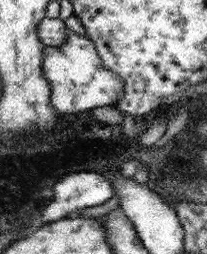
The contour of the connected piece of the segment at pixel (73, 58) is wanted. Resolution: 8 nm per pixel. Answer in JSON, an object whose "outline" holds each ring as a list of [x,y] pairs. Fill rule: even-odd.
{"outline":[[[65,27],[67,39],[61,47],[43,47],[41,72],[50,86],[50,105],[56,113],[75,114],[104,106],[114,107],[123,94],[123,80],[103,66],[95,52],[93,42],[87,37],[79,37]]]}

